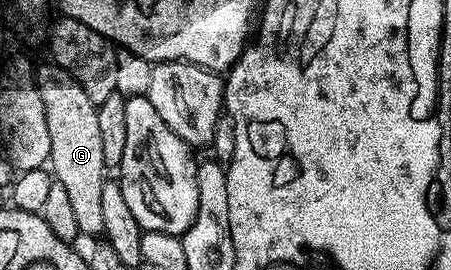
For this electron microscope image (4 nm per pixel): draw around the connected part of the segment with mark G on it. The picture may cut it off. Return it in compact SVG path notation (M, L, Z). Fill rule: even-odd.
M47 64L36 70L40 100L44 100L44 116L48 116L48 137L52 139L49 169L55 182L64 184L76 215L79 235L102 234L104 216L100 205L100 192L108 181L104 162L103 142L100 141L98 107L88 100L88 92L64 68Z

